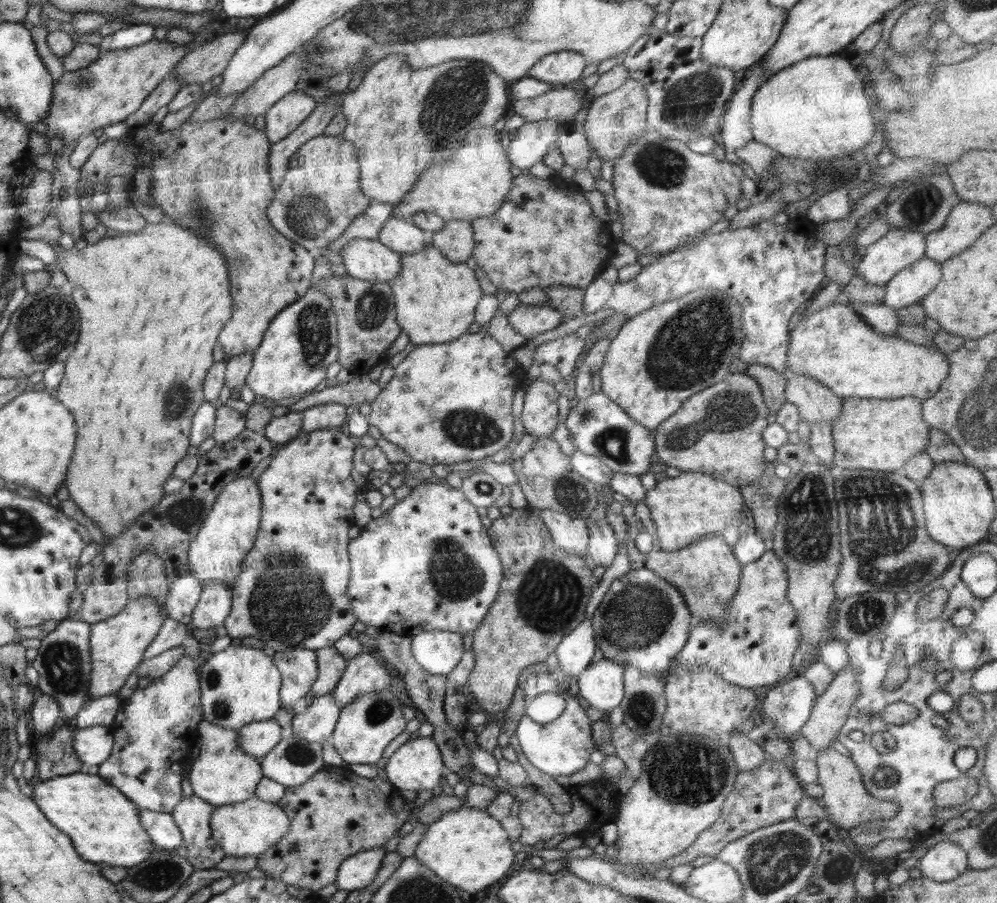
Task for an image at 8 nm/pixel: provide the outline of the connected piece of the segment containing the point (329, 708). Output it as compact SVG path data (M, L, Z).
M332 694L315 697L304 712L295 715L289 733L312 742L328 742L338 722L340 711L341 708Z

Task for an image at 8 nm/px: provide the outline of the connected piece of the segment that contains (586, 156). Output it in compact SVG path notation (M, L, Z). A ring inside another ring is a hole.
M582 131L562 132L558 137L556 147L561 152L565 164L576 170L586 169L590 158L592 158L592 146Z

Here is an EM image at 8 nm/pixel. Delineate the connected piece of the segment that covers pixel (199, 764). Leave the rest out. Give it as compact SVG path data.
M203 718L197 734L199 751L189 772L193 795L215 807L244 802L255 797L256 787L263 777L260 760L246 754L239 747L238 730L210 724Z

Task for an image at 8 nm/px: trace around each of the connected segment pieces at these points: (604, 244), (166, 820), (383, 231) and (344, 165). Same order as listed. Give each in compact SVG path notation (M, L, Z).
M521 174L514 178L506 202L493 215L472 219L471 225L475 240L474 260L486 272L492 284L514 293L531 288L545 290L546 287L556 285L585 289L597 278L615 245L609 225L594 217L590 203L582 193L568 186L560 188L552 180L532 174Z
M140 810L141 824L153 841L166 850L176 850L183 844L182 836L170 813Z
M390 217L379 230L378 240L388 248L408 256L410 253L422 251L428 245L424 241L419 226L416 226L410 220Z
M322 133L320 136L314 137L313 139L305 142L300 150L296 151L294 155L289 158L289 167L283 176L282 182L275 188L274 198L270 201L270 204L266 207L266 216L269 218L269 221L272 223L272 226L278 231L281 232L288 240L294 241L298 246L306 248L306 250L313 253L318 252L320 249L329 246L329 244L340 238L342 233L350 226L354 217L361 215L371 203L369 196L366 196L360 186L360 171L359 171L359 162L356 158L356 147L349 142L346 142L341 135L336 136L326 136Z

